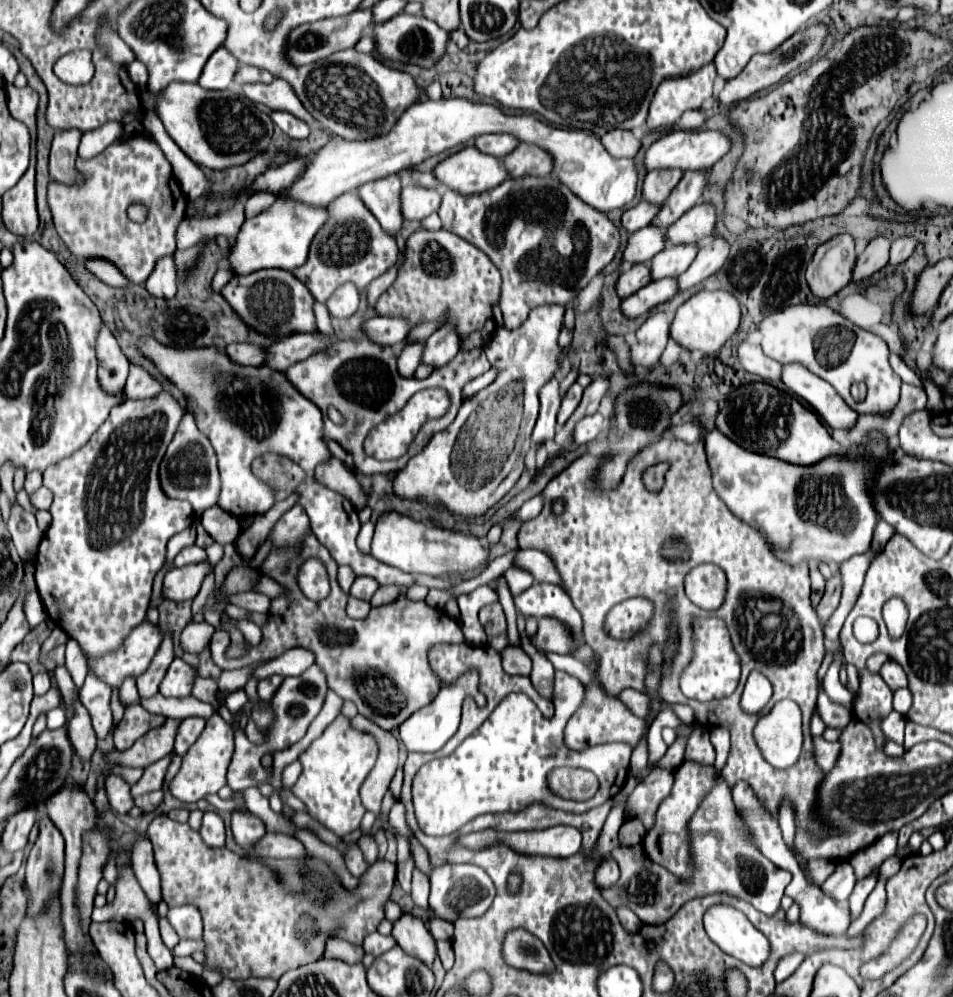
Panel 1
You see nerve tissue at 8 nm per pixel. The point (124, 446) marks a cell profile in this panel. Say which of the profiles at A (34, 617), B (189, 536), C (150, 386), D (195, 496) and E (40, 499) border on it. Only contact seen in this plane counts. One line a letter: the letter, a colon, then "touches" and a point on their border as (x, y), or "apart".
A: touches (42, 602)
B: touches (171, 538)
C: touches (143, 398)
D: touches (160, 470)
E: touches (51, 493)

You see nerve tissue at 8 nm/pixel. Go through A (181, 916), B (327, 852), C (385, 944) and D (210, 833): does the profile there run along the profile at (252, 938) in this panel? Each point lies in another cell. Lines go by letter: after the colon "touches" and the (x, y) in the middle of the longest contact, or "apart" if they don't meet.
A: touches (197, 909)
B: touches (348, 888)
C: touches (366, 935)
D: touches (207, 844)

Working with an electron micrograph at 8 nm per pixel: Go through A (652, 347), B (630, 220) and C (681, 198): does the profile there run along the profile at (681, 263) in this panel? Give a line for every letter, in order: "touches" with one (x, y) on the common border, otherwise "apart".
A: apart
B: apart
C: apart

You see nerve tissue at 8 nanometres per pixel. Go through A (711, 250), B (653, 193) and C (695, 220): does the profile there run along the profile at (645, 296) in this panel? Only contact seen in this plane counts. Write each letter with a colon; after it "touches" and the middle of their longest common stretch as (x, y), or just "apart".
A: touches (677, 286)
B: apart
C: apart

